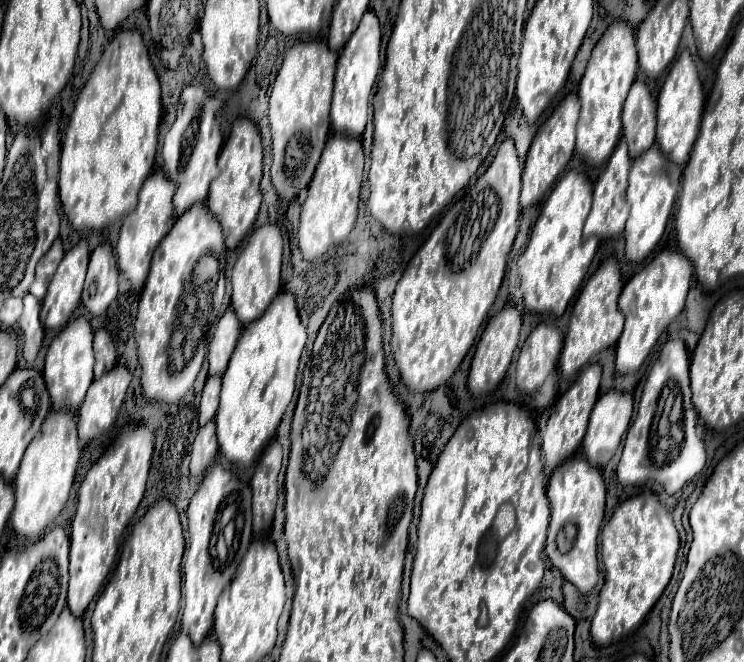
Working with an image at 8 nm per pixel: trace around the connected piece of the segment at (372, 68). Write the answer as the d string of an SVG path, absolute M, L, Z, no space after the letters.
M368 10L356 32L346 42L344 50L338 58L336 68L336 80L334 80L334 96L332 96L332 108L330 108L330 122L334 132L342 132L348 136L360 136L366 128L366 116L368 116L368 98L372 92L372 86L376 84L378 72L380 72L380 24L372 10Z

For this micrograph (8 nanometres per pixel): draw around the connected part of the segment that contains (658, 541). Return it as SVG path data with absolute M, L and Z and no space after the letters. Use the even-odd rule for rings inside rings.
M642 492L622 502L600 534L606 582L600 604L592 620L590 634L596 644L608 646L636 630L672 578L676 552L680 546L670 512L660 504L656 492Z

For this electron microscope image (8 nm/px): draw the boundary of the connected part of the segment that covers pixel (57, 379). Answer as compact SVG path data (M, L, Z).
M84 316L70 320L62 332L50 342L46 360L44 360L44 382L52 398L54 408L70 408L76 412L84 400L84 394L88 386L92 384L92 366L94 366L94 354L92 354L92 328Z

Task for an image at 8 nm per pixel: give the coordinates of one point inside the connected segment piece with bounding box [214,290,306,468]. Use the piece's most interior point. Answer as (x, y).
(258, 385)

